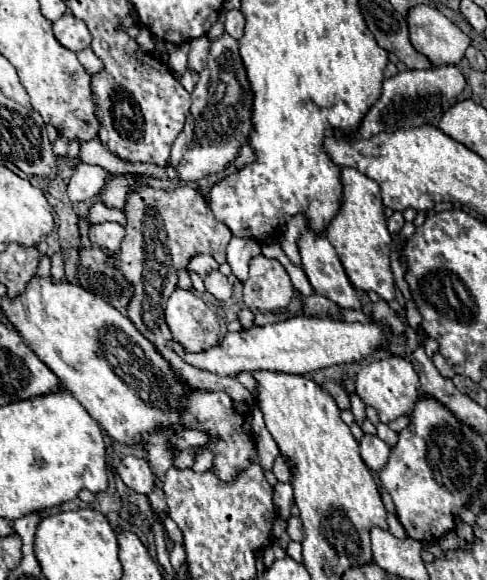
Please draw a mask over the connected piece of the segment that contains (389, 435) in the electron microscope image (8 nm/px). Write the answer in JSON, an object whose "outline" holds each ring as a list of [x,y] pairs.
{"outline":[[[379,424],[377,426],[377,436],[389,446],[389,448],[393,448],[393,444],[397,444],[397,432],[395,430],[391,430],[389,426],[385,426],[385,424]]]}

